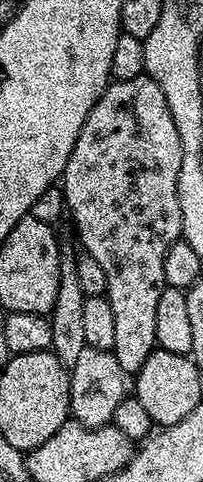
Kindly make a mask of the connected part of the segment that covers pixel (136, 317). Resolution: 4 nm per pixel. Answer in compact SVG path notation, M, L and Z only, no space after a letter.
M142 74L139 78L118 80L110 83L105 93L95 102L91 114L87 114L87 122L75 142L75 150L71 150L71 158L67 158L63 185L65 184L65 204L69 207L69 216L77 223L77 236L81 239L84 255L95 258L100 268L107 274L107 290L104 297L109 301L115 318L115 346L111 349L115 358L119 358L119 366L123 366L126 374L136 374L147 362L147 358L157 348L155 338L155 313L159 307L159 294L167 287L163 274L163 258L167 250L176 240L181 239L181 211L179 210L179 166L183 162L183 146L179 138L179 130L175 130L175 118L171 118L171 110L167 106L167 98L163 98L163 90L149 76Z

